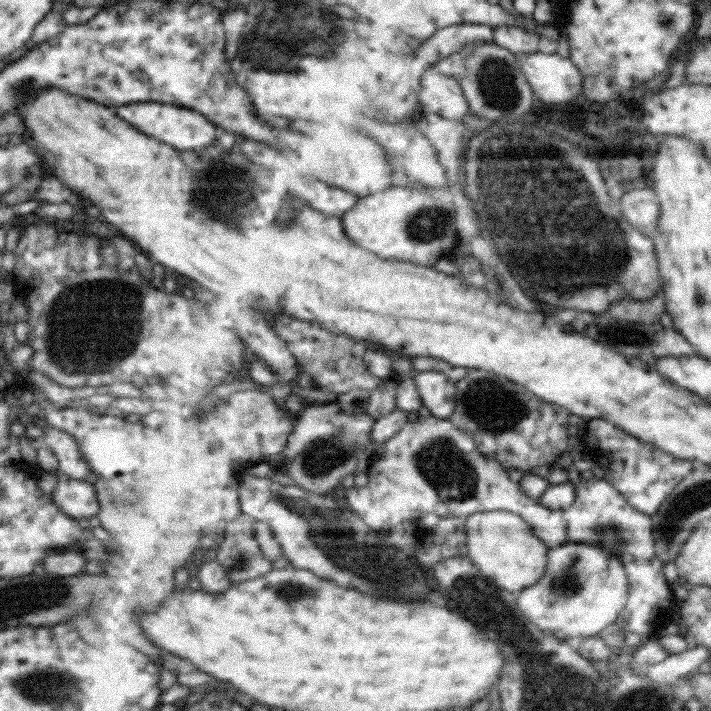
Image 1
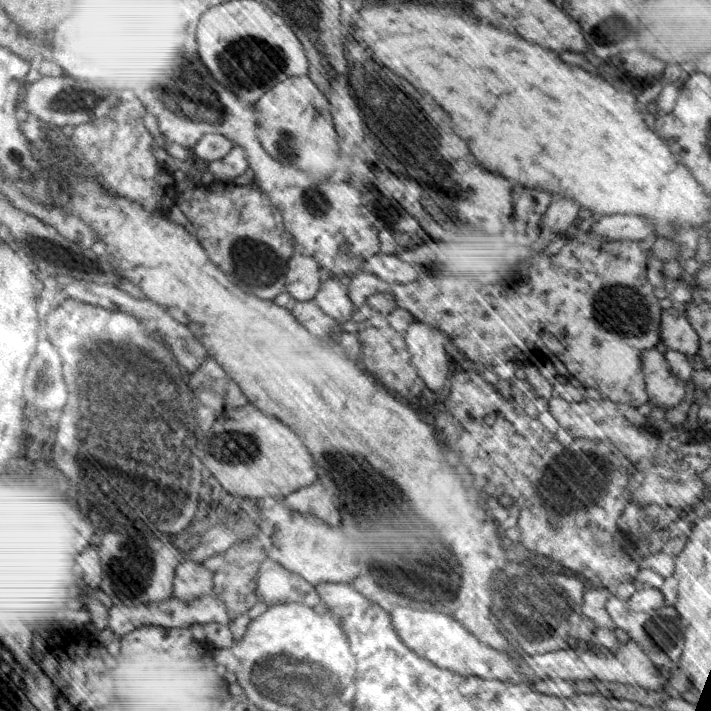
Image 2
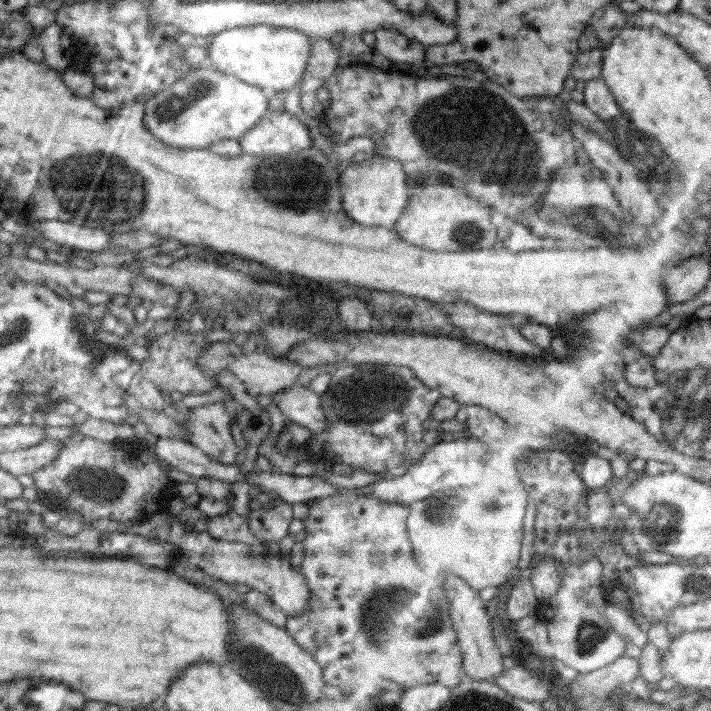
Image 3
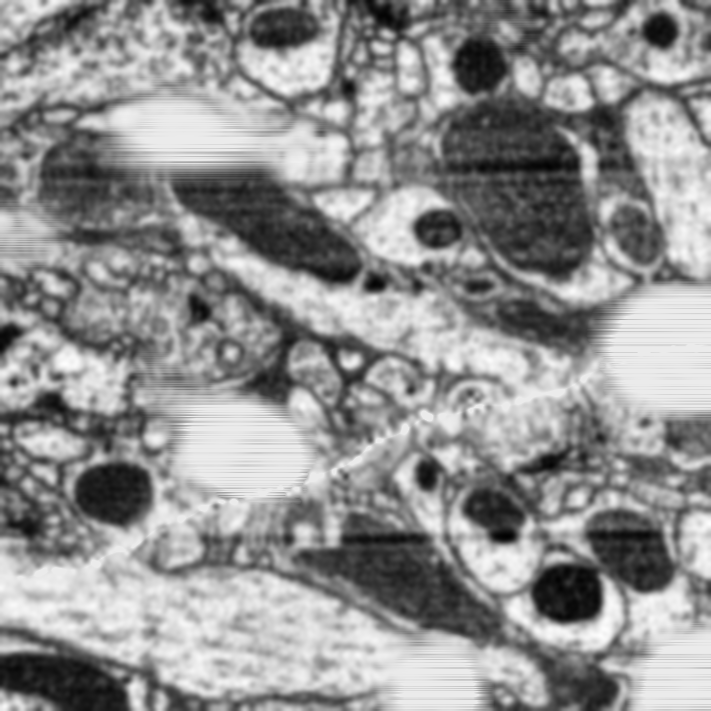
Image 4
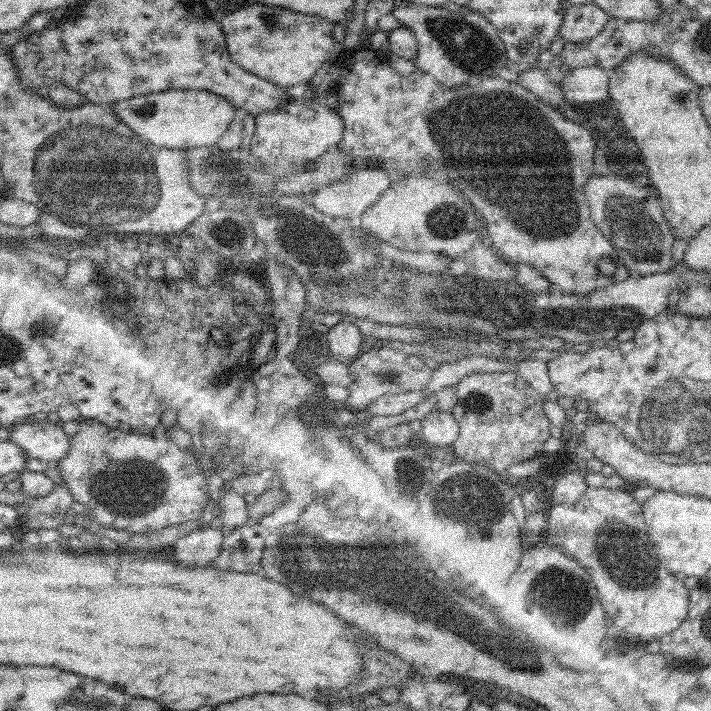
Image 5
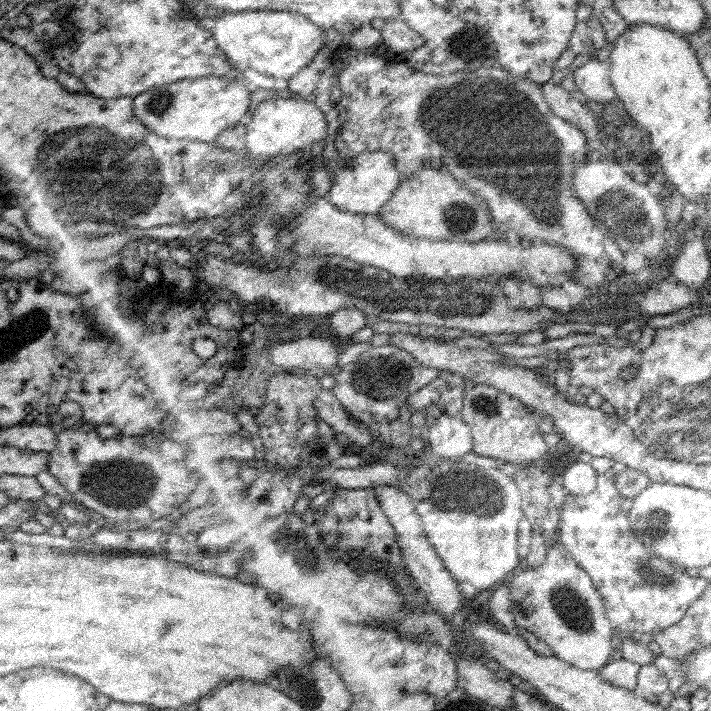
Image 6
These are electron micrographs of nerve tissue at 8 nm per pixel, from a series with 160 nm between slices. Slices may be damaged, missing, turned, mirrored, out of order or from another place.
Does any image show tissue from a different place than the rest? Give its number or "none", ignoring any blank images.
none

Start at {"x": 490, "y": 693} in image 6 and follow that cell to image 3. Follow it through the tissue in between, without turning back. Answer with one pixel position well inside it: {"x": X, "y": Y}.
{"x": 483, "y": 661}

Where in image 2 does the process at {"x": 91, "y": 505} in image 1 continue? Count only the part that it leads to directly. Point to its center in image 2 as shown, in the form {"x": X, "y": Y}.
{"x": 678, "y": 335}

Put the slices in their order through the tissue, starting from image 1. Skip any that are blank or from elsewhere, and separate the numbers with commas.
1, 2, 4, 5, 6, 3

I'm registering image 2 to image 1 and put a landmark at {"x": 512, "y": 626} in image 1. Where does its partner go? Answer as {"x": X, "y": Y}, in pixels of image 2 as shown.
{"x": 312, "y": 41}

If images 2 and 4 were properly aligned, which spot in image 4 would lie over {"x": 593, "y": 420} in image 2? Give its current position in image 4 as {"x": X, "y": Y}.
{"x": 103, "y": 383}

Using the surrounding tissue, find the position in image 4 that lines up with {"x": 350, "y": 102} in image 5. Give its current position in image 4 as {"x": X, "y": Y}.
{"x": 350, "y": 109}

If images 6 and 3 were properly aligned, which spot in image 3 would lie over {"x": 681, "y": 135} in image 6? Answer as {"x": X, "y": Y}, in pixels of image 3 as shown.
{"x": 683, "y": 153}

